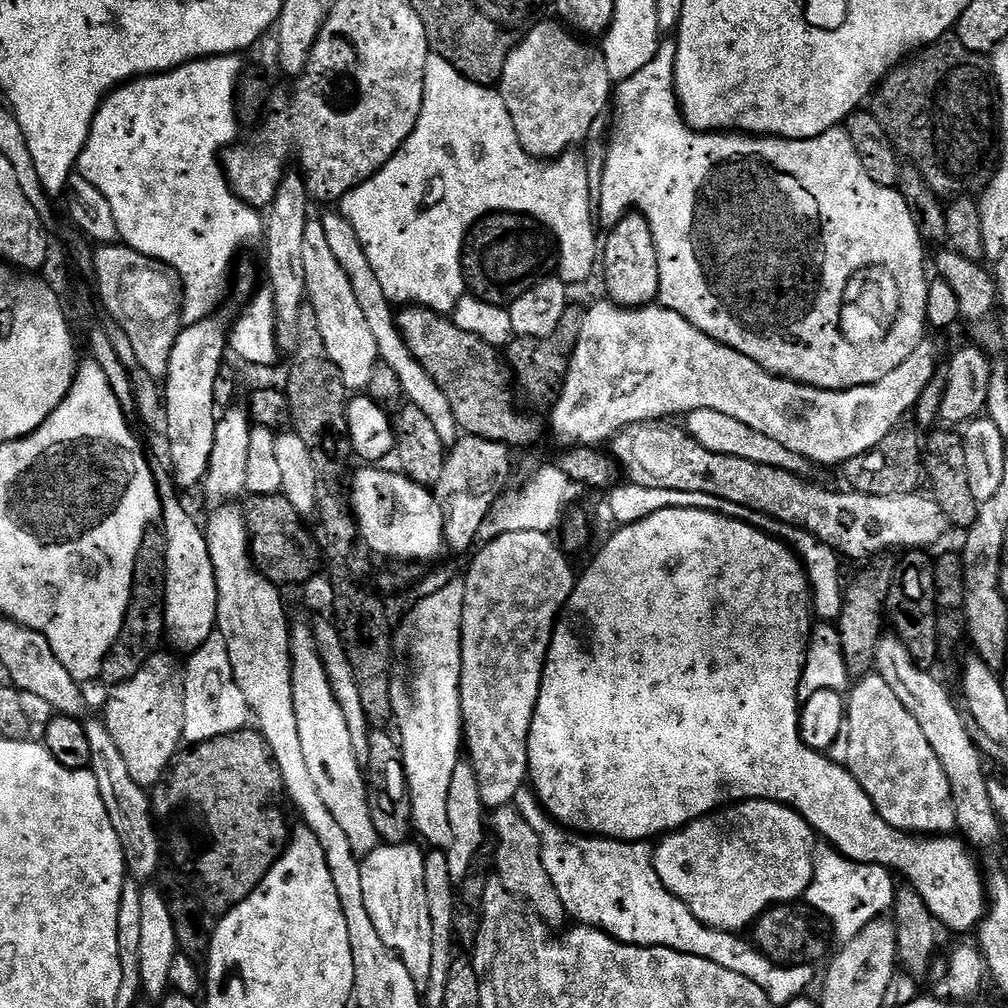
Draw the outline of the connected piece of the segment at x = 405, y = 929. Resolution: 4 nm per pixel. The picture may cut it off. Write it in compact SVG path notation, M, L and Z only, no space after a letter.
M412 842L381 843L380 847L360 860L366 910L382 942L386 942L402 966L410 970L410 978L414 978L417 988L421 990L430 982L430 966L433 961L433 935L426 898L424 860L425 853L419 852Z

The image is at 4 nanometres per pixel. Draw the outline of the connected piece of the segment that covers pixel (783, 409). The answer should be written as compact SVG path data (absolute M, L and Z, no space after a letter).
M601 298L592 309L589 307L584 313L582 334L578 334L578 342L574 346L574 354L572 355L572 361L564 379L564 385L560 391L560 397L557 398L556 403L551 405L550 408L550 412L552 412L550 432L551 435L552 432L556 435L557 442L564 444L563 446L600 446L603 445L603 440L604 443L611 441L612 437L631 424L641 424L647 420L676 418L679 412L687 414L694 410L718 410L718 414L727 414L728 417L744 423L745 426L751 426L753 430L759 430L761 434L767 434L770 438L774 438L774 442L779 442L781 446L786 446L786 450L790 450L794 454L806 458L813 465L836 464L836 466L842 466L850 458L865 456L868 452L875 452L881 447L880 443L899 426L900 419L907 412L909 415L915 409L922 390L926 390L926 386L931 380L937 379L938 372L936 372L936 367L939 364L940 348L932 341L932 338L926 338L917 346L914 354L910 354L910 358L906 358L906 362L902 362L902 366L897 366L895 370L890 370L890 374L886 374L886 378L878 378L878 382L874 382L873 384L858 386L857 388L847 388L847 390L822 390L821 388L814 388L809 384L799 384L793 380L786 380L783 376L776 376L772 372L767 372L762 366L758 366L758 362L754 362L754 358L750 358L730 346L720 344L702 330L698 330L686 318L682 318L682 314L678 314L674 310L663 306L619 308L611 300Z

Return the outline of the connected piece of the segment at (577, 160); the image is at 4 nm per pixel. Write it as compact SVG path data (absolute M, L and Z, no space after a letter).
M435 54L429 55L426 62L426 78L424 79L424 101L422 110L418 114L418 122L410 134L410 138L404 143L404 147L398 149L394 158L382 166L366 182L362 182L358 187L352 188L342 199L338 201L338 211L354 226L354 232L358 234L358 240L362 242L362 250L366 250L366 258L370 258L370 266L378 274L378 282L382 290L386 290L386 298L391 300L396 306L419 306L428 308L431 312L441 314L451 314L458 306L458 302L466 295L466 285L464 283L464 242L468 239L468 231L483 218L491 216L494 212L518 212L539 220L549 233L554 237L559 251L562 253L562 268L564 273L562 279L565 284L575 286L584 284L592 276L592 271L598 268L598 240L596 244L597 225L594 223L594 206L590 202L590 178L588 177L588 164L584 161L583 155L579 151L569 150L562 156L557 156L551 162L541 162L518 142L518 130L514 130L514 122L510 118L510 110L506 110L506 102L501 98L499 91L495 87L475 84L473 80L468 80L446 58Z

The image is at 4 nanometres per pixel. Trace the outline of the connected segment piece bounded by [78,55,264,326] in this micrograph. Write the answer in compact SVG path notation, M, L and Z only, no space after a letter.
M235 55L209 56L206 60L191 60L189 64L183 64L180 68L173 68L170 72L161 72L155 76L142 76L135 80L129 80L127 84L120 85L115 92L109 94L96 112L92 123L92 129L88 135L86 146L80 155L78 165L79 175L84 176L110 202L114 210L114 222L118 222L120 240L134 251L149 256L151 259L160 260L166 266L172 267L181 278L183 284L183 304L179 309L180 323L187 326L197 324L209 319L212 312L220 304L224 291L228 288L228 271L232 268L232 259L239 254L240 248L252 244L261 239L264 234L264 216L257 209L251 208L246 202L242 202L234 194L234 190L224 177L224 169L218 163L218 157L224 149L237 143L238 125L236 122L236 83L240 81L242 67Z

